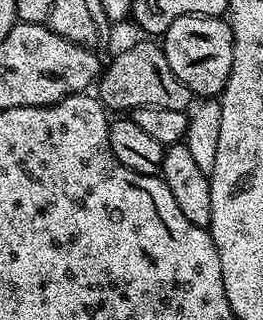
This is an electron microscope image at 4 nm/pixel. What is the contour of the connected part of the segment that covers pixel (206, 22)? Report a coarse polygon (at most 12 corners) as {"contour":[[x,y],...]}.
{"contour":[[182,16],[161,47],[195,98],[222,93],[233,30],[217,16]]}

